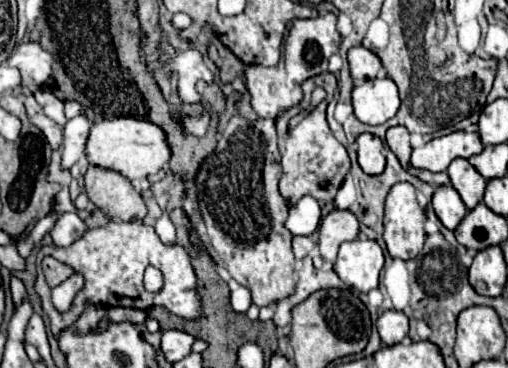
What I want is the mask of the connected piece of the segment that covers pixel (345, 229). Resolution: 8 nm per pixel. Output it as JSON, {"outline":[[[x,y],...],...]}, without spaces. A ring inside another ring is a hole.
{"outline":[[[331,210],[319,224],[319,248],[323,260],[335,262],[339,244],[355,240],[359,234],[359,220],[351,210]]]}

